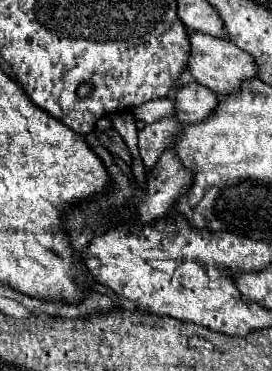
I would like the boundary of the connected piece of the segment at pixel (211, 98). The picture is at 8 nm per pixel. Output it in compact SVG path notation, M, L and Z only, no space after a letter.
M186 83L178 89L174 109L180 123L198 123L212 113L218 105L218 97L200 83Z

